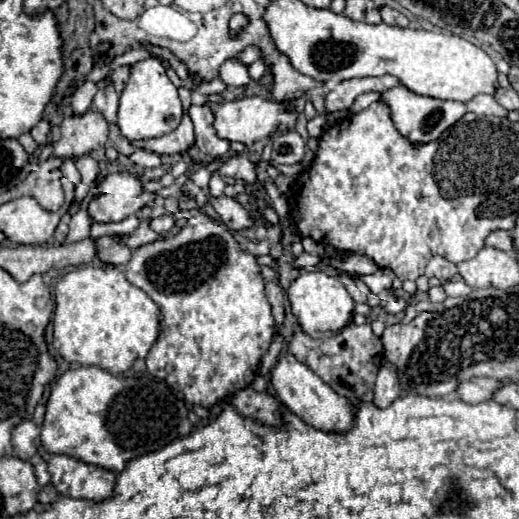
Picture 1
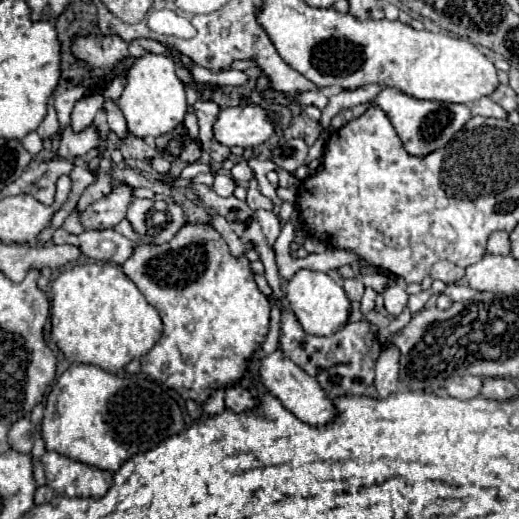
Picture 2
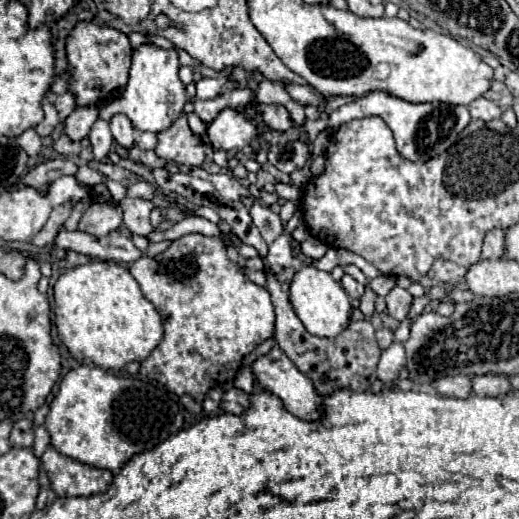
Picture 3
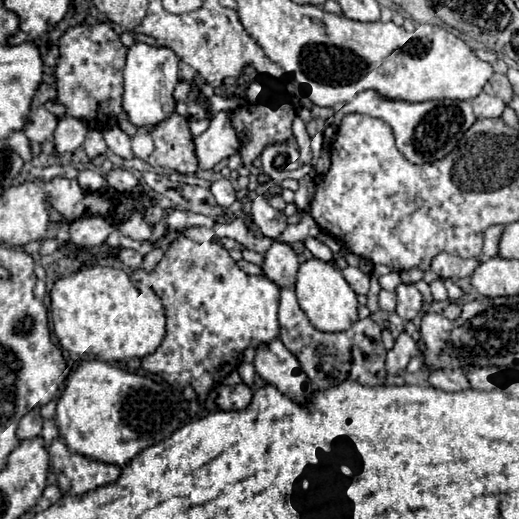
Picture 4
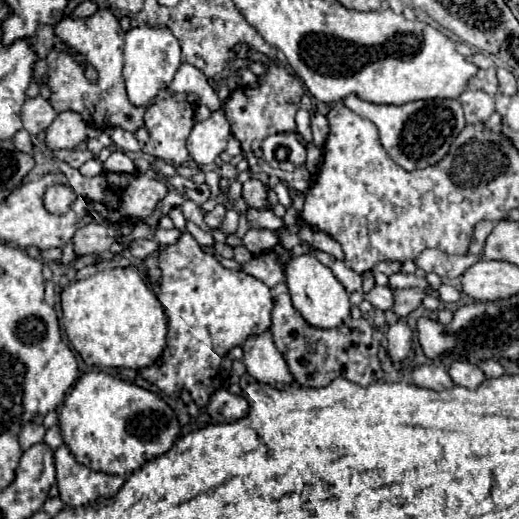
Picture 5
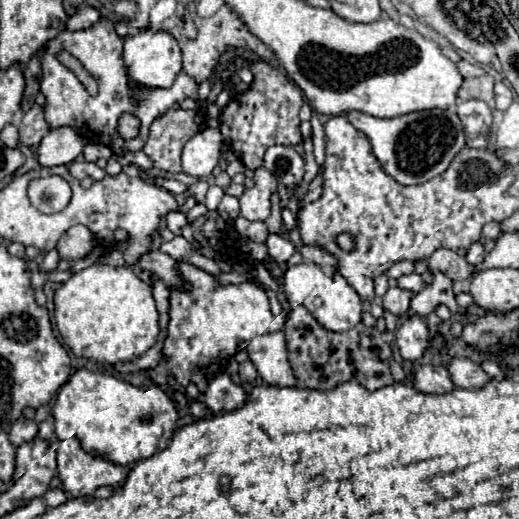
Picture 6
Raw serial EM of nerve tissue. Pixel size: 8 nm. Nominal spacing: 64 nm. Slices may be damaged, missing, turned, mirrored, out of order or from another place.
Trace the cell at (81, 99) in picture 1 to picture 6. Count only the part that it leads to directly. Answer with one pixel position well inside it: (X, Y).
(61, 147)

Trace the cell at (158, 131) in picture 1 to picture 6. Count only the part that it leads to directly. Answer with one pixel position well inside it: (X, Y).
(153, 59)

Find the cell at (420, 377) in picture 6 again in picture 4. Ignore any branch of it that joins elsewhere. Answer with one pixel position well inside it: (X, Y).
(450, 380)

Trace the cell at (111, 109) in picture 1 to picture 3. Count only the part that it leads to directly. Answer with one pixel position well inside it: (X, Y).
(123, 132)

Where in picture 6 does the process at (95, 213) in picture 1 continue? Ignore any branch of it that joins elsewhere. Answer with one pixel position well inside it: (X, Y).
(78, 242)

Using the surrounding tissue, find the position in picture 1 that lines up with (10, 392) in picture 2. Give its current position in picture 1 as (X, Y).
(15, 394)

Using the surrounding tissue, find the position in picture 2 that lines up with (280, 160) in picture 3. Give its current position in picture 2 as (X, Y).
(280, 160)

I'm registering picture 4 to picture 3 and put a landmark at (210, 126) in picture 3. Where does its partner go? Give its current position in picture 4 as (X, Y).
(205, 131)

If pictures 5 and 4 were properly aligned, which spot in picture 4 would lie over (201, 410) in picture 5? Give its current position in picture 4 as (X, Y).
(202, 398)

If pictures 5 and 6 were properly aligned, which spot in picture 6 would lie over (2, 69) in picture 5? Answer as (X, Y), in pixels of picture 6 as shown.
(1, 79)

